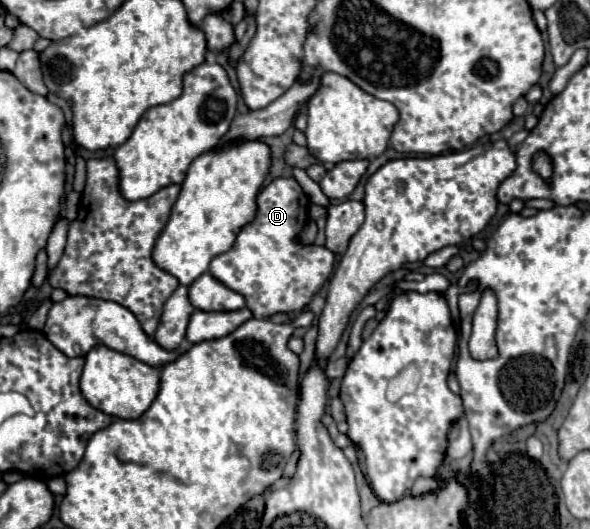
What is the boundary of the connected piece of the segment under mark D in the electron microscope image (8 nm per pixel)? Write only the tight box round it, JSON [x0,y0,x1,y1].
[210,177,334,319]

